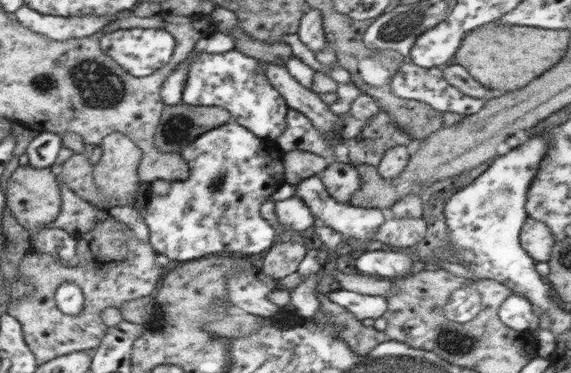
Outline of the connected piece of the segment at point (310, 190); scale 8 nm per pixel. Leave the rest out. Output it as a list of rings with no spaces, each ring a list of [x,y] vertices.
[[[317,174],[311,178],[306,178],[304,182],[296,186],[296,197],[301,199],[315,215],[316,221],[324,227],[328,227],[342,234],[343,244],[350,243],[353,250],[363,251],[373,247],[374,244],[371,236],[381,226],[384,221],[384,216],[381,209],[376,208],[358,208],[352,205],[340,205],[334,198],[329,196],[325,185],[322,183],[320,176]]]

